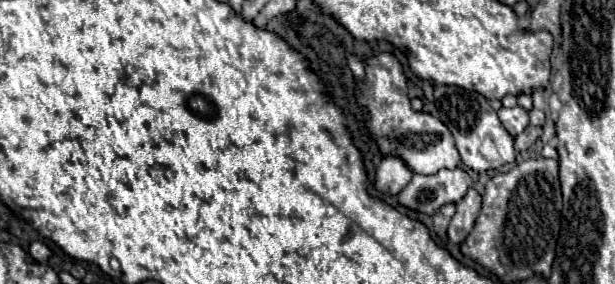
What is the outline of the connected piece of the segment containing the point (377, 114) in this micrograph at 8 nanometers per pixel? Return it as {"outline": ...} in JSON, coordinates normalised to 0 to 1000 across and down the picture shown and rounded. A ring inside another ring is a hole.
{"outline":[[[620,187],[597,215],[597,271],[593,292],[580,292],[580,356],[597,377],[603,405],[603,468],[623,539],[649,546],[675,609],[701,616],[714,595],[740,595],[746,588],[746,532],[730,454],[698,398],[672,391],[662,342],[662,285],[649,215]]]}

